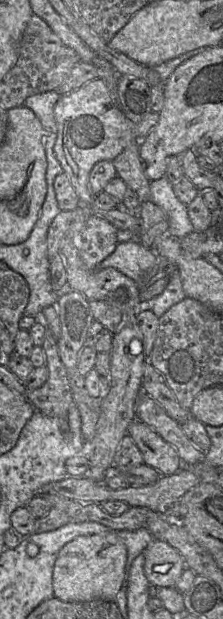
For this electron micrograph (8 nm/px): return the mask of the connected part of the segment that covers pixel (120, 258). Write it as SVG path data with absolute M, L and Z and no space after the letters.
M129 230L117 231L117 245L112 254L103 260L95 269L114 268L123 275L137 282L148 270L159 264L159 257L152 249L144 247L137 239L137 233Z

